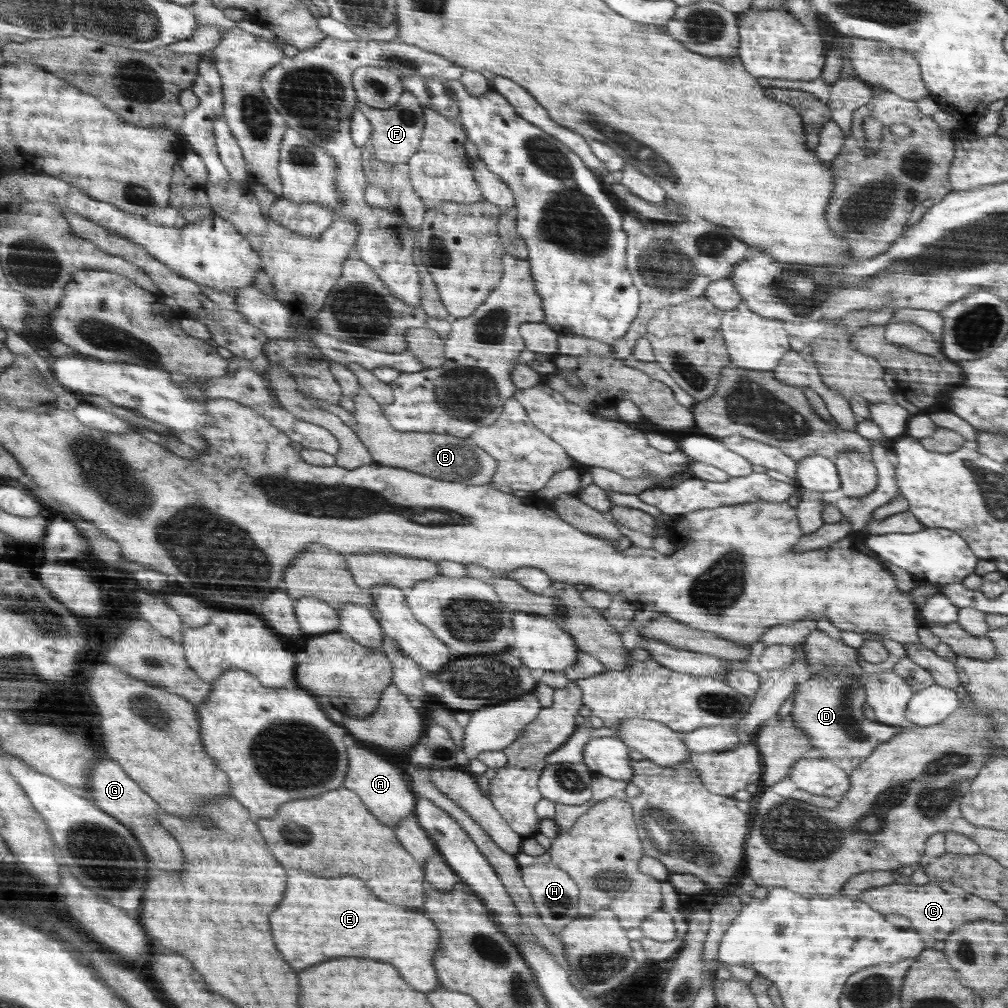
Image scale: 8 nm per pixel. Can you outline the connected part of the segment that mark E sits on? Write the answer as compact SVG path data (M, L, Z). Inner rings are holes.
M292 870L288 898L284 898L284 906L272 914L272 934L276 934L276 942L280 942L280 954L284 954L296 970L328 958L358 956L397 967L417 991L431 993L442 988L433 963L441 945L441 933L435 921L422 912L378 900L364 886L364 880L352 874L322 878L304 870Z

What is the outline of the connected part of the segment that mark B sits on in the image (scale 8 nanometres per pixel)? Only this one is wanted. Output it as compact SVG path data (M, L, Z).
M360 385L354 399L354 413L349 413L340 405L316 401L316 399L309 401L312 405L339 416L365 444L374 464L414 471L416 474L431 476L432 479L464 483L468 486L488 485L492 481L497 460L483 448L470 443L471 437L461 439L444 433L398 432L384 416L382 406L378 405Z

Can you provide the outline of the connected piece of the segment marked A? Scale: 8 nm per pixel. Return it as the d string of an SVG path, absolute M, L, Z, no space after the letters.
M353 742L348 747L348 772L341 786L355 791L364 807L381 823L391 828L406 820L406 816L414 810L414 804L417 804L414 794L408 788L408 780L404 780L404 774L396 766L382 760L376 753L368 752L368 749L356 748Z

